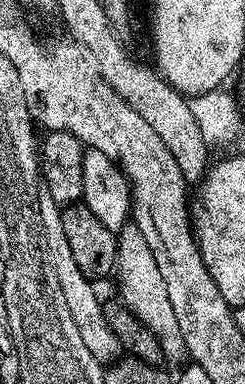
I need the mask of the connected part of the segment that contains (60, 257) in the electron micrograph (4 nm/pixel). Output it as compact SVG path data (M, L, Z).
M42 192L37 198L39 211L41 212L41 222L45 232L45 242L47 251L51 255L51 267L55 267L55 279L59 279L59 287L63 290L63 299L67 299L67 308L71 311L71 319L75 319L75 327L79 327L79 335L83 338L83 345L91 350L91 355L102 363L112 363L122 356L123 346L121 340L111 331L107 319L101 310L102 298L97 298L94 282L79 271L74 257L71 255L71 246L67 244L67 235L63 235L63 219L61 209L51 199L51 195Z

